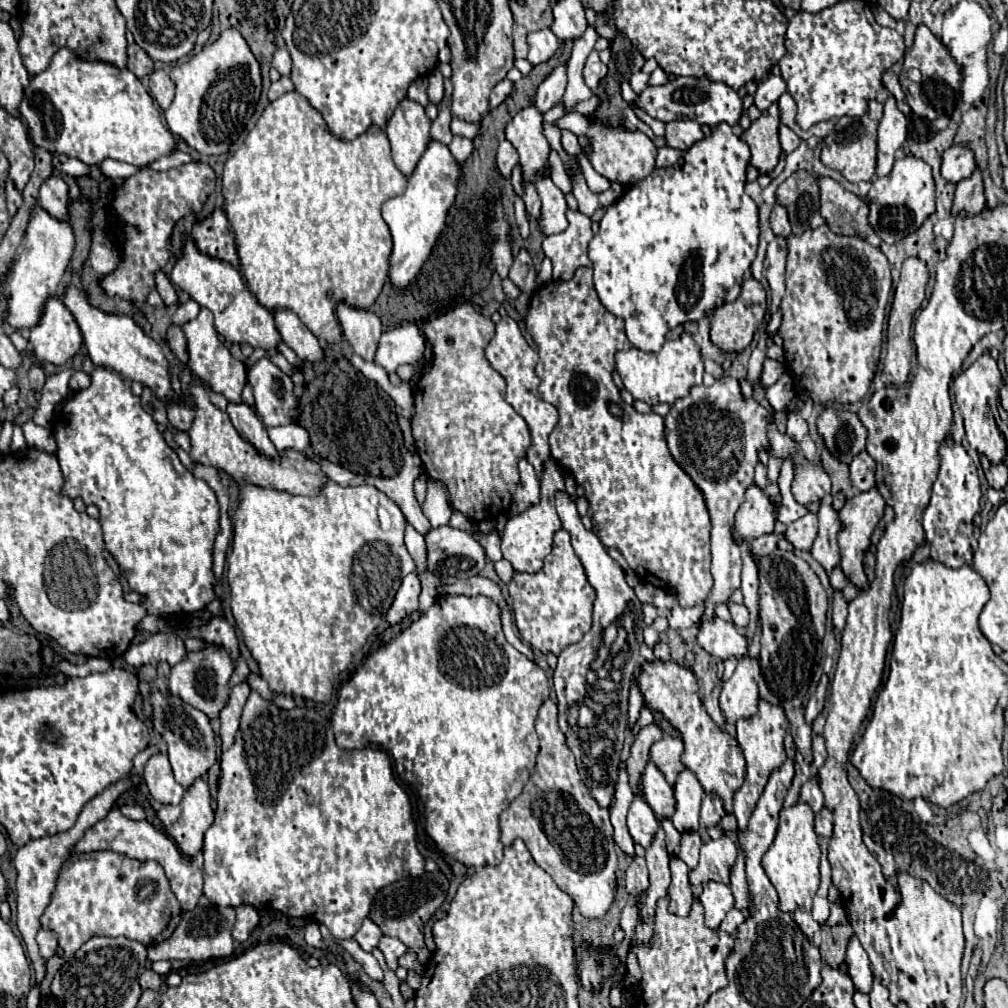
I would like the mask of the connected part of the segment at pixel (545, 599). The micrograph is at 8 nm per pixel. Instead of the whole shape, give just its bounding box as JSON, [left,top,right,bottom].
[508,529,596,655]

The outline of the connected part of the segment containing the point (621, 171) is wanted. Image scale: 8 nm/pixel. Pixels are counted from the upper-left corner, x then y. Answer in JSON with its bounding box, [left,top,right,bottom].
[556,113,656,187]

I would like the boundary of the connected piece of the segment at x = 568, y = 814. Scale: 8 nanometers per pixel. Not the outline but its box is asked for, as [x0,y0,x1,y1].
[500,699,618,919]

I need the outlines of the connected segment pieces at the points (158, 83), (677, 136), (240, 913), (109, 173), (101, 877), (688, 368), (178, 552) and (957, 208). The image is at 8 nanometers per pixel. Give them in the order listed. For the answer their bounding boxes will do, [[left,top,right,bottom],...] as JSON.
[[150,71,174,109],[666,121,704,151],[232,905,258,941],[98,159,142,179],[40,851,180,959],[616,333,704,407],[52,367,220,617],[952,171,986,217]]

